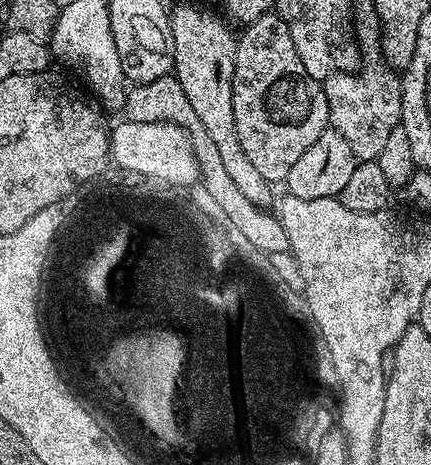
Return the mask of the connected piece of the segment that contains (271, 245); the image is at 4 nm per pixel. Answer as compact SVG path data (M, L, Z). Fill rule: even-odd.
M174 73L161 76L157 80L149 80L132 85L127 91L127 99L123 105L122 113L128 122L141 124L157 124L158 122L172 122L187 133L191 147L195 153L195 160L199 165L199 182L201 187L213 196L215 203L229 216L230 222L242 231L243 235L266 256L288 253L285 228L280 224L278 217L270 209L249 204L249 200L237 188L237 183L228 176L221 161L218 149L213 145L213 140L205 133L197 112L193 112L185 91L175 79ZM271 213L271 214L270 214Z

